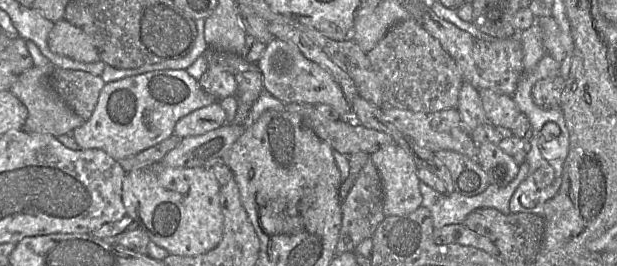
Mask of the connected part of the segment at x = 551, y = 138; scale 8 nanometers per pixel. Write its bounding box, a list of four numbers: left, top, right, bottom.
[509,56,569,216]

